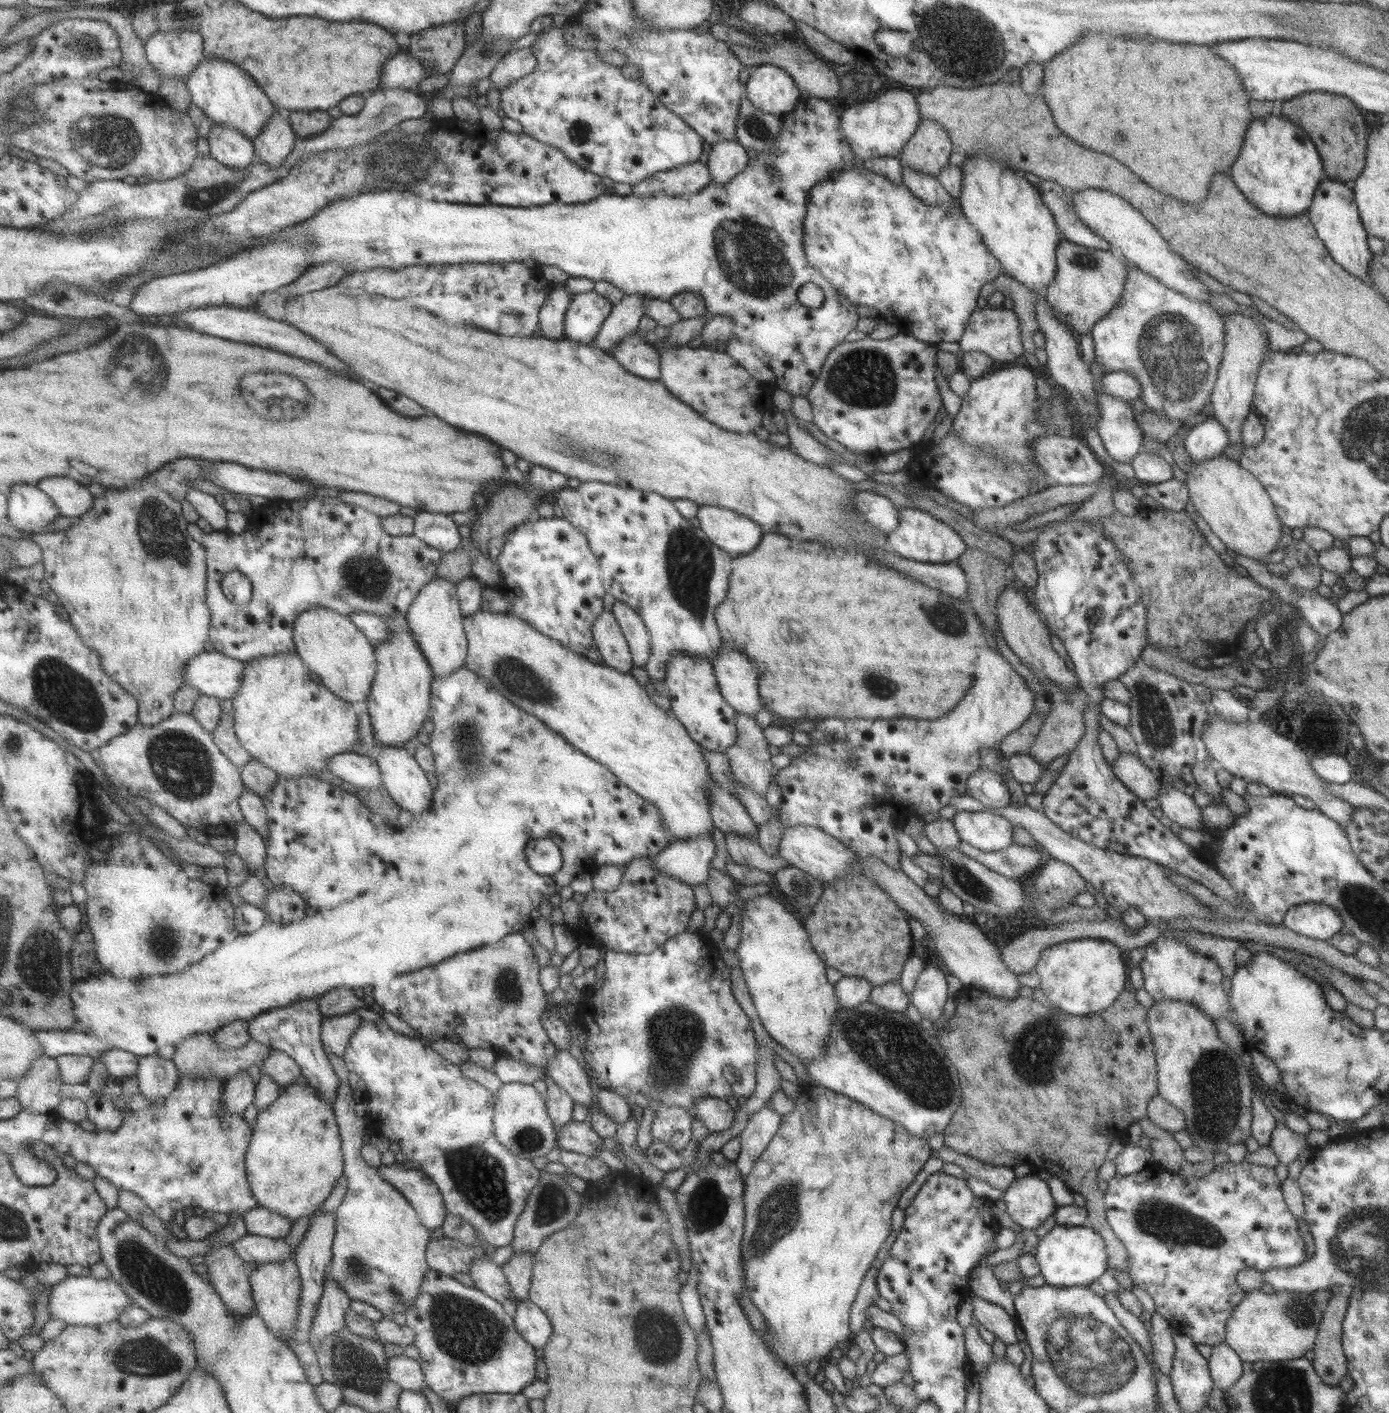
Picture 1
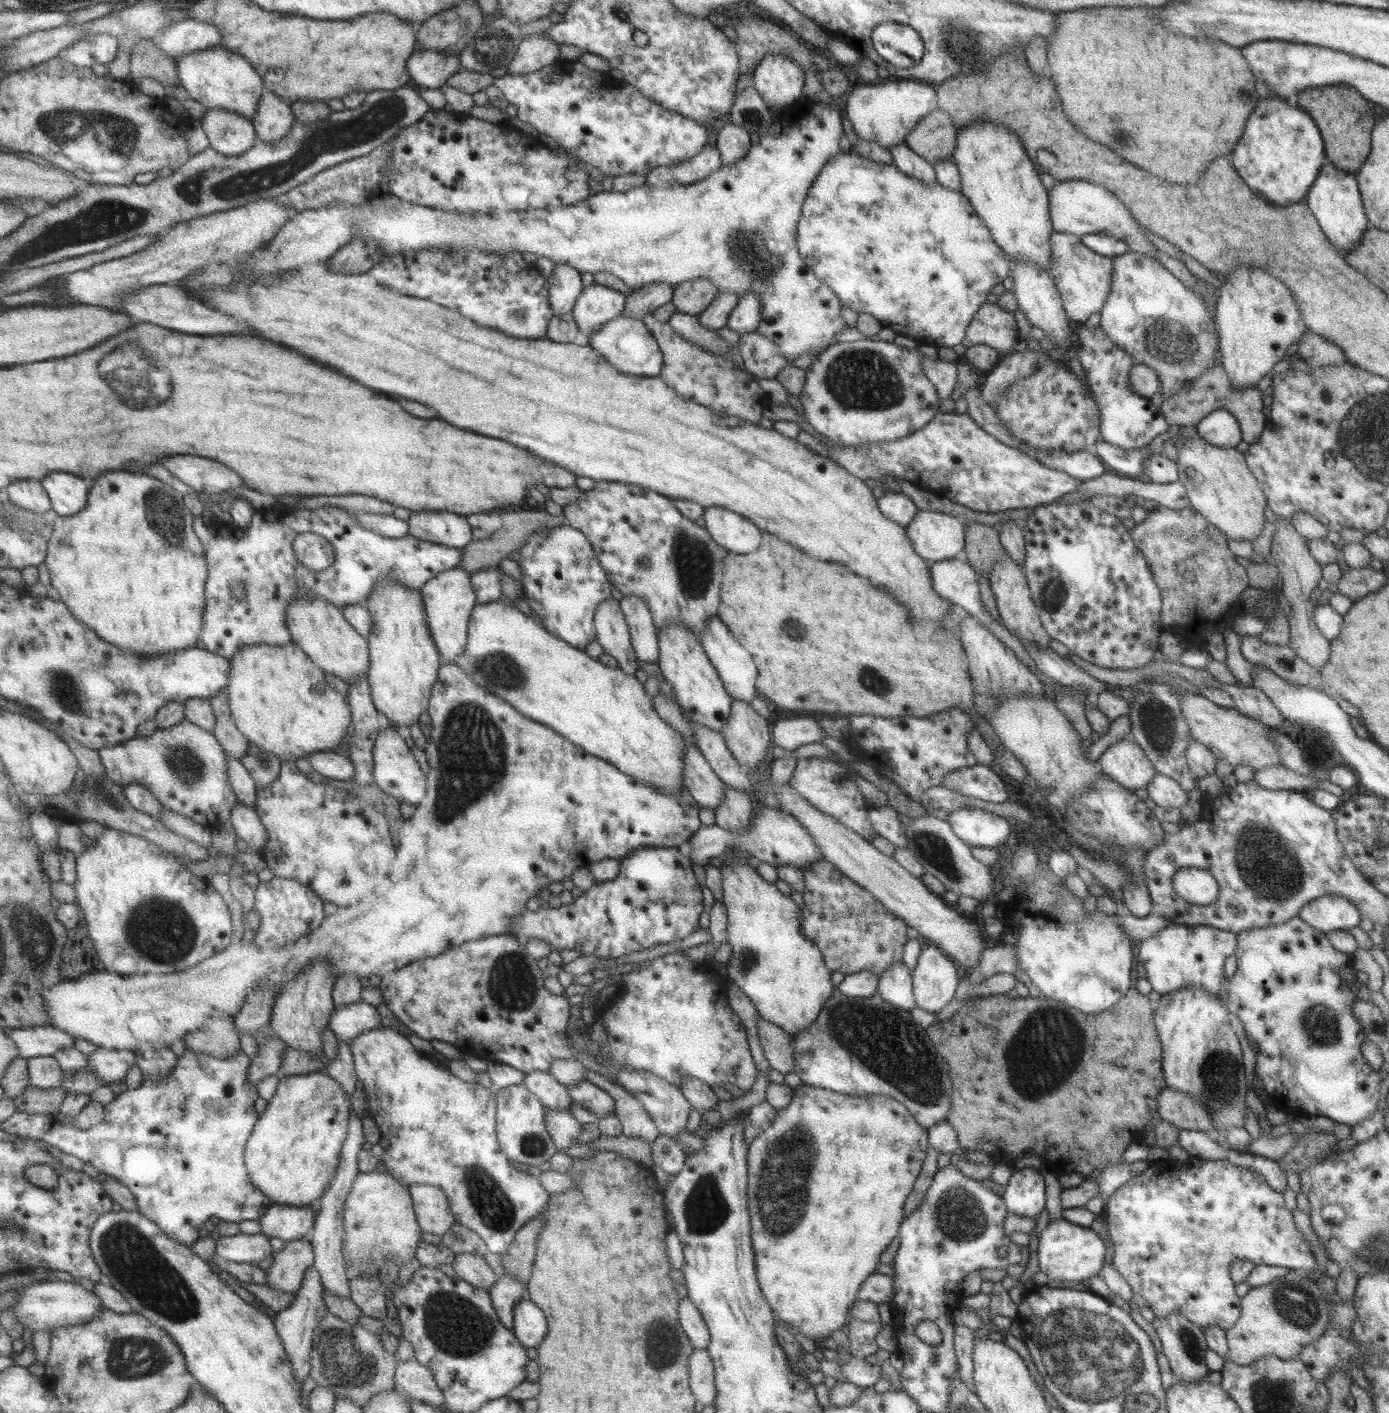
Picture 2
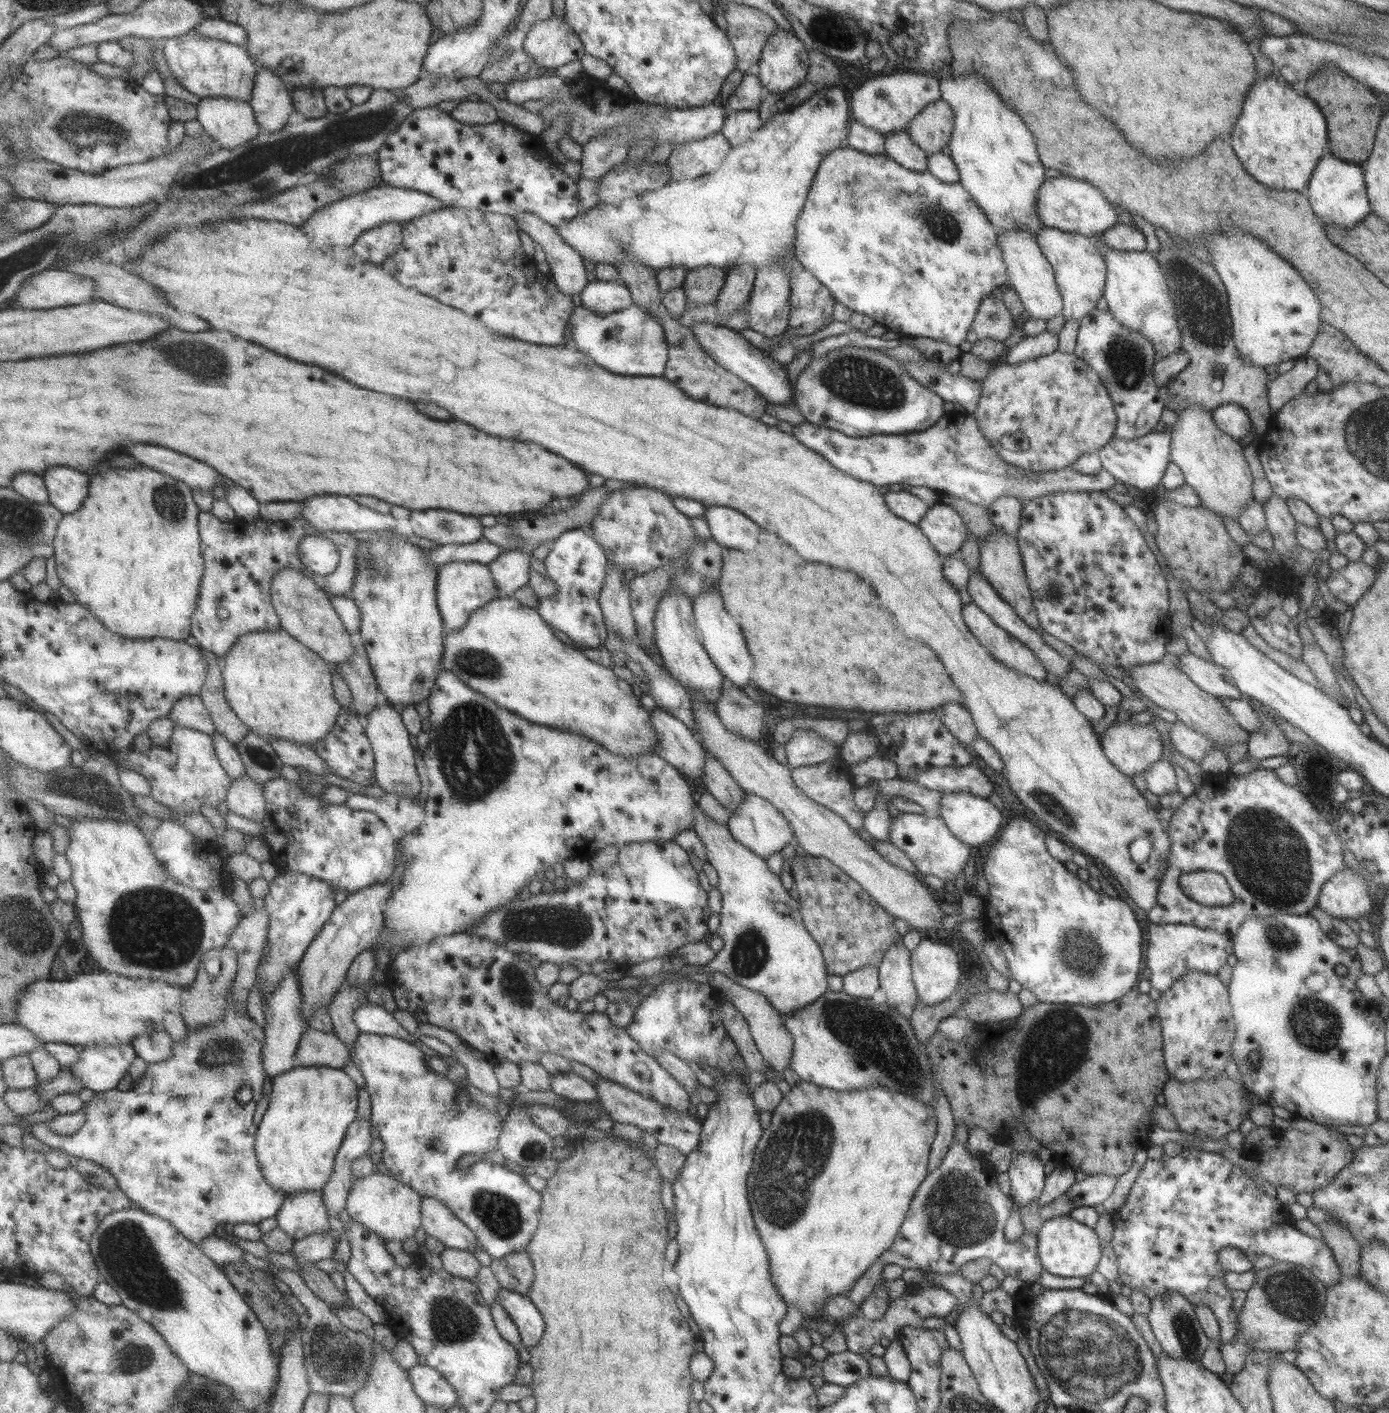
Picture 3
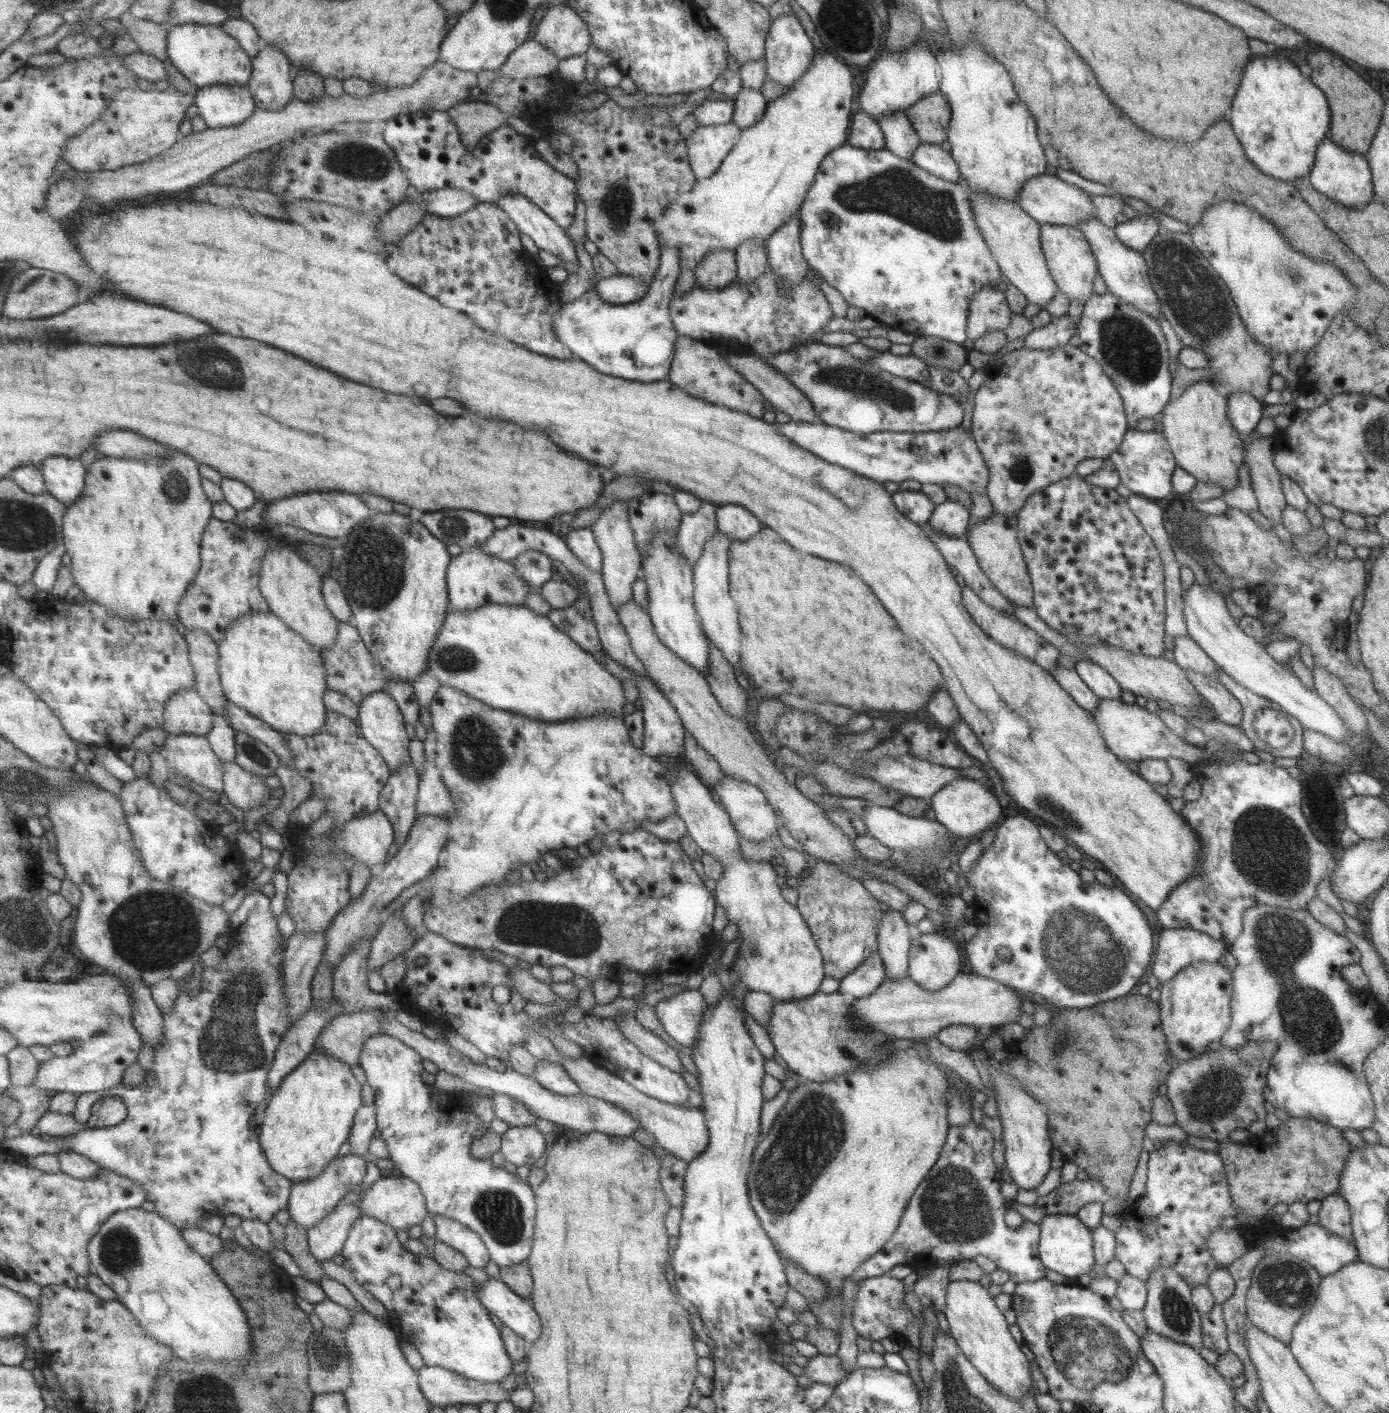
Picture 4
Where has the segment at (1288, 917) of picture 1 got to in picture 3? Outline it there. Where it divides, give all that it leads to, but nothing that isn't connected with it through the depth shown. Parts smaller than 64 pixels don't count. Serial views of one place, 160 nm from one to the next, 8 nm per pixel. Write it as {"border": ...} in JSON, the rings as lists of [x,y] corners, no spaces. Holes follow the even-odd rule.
{"border":[[[1348,867],[1338,870],[1323,884],[1316,900],[1317,908],[1337,920],[1364,917],[1371,905],[1363,879]]]}

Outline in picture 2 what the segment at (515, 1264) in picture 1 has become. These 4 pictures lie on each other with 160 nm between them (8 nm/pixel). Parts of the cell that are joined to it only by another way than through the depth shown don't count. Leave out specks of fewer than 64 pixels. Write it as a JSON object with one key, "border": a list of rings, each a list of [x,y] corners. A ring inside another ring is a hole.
{"border":[[[509,1273],[500,1276],[490,1291],[495,1310],[511,1330],[513,1330],[513,1306],[521,1301],[521,1298],[525,1298],[526,1293],[526,1285]]]}

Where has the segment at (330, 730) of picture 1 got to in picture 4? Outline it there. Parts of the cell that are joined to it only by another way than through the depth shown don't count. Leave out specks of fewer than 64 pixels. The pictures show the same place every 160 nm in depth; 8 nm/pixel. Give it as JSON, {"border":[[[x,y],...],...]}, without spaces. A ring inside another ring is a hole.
{"border":[[[273,612],[246,614],[234,622],[228,636],[219,642],[219,646],[220,675],[229,701],[249,711],[253,717],[267,722],[279,732],[303,737],[321,734],[327,723],[328,714],[324,700],[325,693],[329,690],[326,662],[321,652],[293,630],[284,619]]]}

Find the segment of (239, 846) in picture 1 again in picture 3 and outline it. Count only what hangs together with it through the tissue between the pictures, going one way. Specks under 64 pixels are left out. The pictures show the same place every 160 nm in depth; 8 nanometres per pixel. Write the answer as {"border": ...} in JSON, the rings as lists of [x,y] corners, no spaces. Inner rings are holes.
{"border":[[[250,776],[232,781],[226,800],[231,813],[237,814],[249,821],[263,823],[267,817],[267,799],[264,783],[257,782]]]}

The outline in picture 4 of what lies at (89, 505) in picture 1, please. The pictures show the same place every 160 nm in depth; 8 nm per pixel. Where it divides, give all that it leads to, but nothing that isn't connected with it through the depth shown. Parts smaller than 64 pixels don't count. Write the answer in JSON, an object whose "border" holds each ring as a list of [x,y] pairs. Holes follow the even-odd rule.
{"border":[[[47,458],[42,470],[47,492],[67,505],[73,504],[84,493],[88,469],[79,458]]]}

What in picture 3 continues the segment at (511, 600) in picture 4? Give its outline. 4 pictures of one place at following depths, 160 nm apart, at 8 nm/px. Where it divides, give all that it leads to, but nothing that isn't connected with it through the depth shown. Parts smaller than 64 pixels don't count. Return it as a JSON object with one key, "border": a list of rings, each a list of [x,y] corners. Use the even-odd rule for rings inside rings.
{"border":[[[457,560],[438,568],[437,604],[440,606],[447,632],[464,628],[477,609],[501,596],[503,594],[496,585],[489,565]]]}

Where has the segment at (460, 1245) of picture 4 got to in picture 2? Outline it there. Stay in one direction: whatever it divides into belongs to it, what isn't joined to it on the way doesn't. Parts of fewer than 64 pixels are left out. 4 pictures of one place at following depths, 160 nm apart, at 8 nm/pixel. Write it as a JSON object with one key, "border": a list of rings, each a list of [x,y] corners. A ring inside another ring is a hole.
{"border":[[[411,1184],[407,1187],[413,1196],[416,1213],[424,1232],[442,1237],[458,1222],[449,1198],[441,1188],[431,1184]]]}

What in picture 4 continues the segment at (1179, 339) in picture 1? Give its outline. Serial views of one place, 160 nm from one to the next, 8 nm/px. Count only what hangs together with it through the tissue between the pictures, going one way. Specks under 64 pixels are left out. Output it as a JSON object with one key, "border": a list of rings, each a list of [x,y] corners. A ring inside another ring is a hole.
{"border":[[[1094,217],[1081,222],[1079,230],[1087,244],[1090,245],[1095,264],[1097,264],[1097,272],[1105,283],[1106,292],[1111,292],[1119,302],[1139,308],[1141,312],[1158,321],[1159,316],[1162,315],[1159,299],[1151,286],[1149,276],[1147,276],[1147,266],[1145,266],[1145,260],[1141,258],[1142,254],[1123,246],[1114,234],[1114,230],[1101,224]]]}

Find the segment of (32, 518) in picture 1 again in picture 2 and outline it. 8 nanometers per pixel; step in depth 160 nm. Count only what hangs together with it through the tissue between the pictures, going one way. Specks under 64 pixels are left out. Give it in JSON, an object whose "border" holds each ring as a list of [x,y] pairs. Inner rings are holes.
{"border":[[[34,479],[14,482],[8,486],[5,495],[15,506],[37,514],[45,514],[54,509],[52,498],[41,481]]]}

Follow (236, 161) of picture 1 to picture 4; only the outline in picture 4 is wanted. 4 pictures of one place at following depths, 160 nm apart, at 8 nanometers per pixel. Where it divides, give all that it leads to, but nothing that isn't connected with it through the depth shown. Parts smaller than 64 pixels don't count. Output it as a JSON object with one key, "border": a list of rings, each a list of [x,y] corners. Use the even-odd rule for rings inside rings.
{"border":[[[207,86],[200,88],[194,102],[207,128],[239,126],[258,109],[256,96],[248,86]]]}

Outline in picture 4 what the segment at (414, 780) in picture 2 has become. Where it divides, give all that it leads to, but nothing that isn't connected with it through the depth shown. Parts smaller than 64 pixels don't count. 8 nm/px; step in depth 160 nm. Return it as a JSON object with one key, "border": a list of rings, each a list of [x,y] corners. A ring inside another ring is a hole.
{"border":[[[386,690],[373,693],[359,706],[359,710],[358,723],[364,731],[364,738],[381,752],[381,757],[388,763],[392,774],[404,766],[410,766],[412,764],[410,746],[413,738],[405,730],[406,719],[393,696]]]}

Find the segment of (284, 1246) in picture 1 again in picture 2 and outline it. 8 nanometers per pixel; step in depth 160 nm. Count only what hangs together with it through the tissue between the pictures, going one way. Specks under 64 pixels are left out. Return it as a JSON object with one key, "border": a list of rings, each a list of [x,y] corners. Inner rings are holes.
{"border":[[[239,1234],[239,1236],[216,1236],[216,1252],[225,1260],[242,1263],[258,1263],[273,1256],[273,1243],[265,1234]]]}

